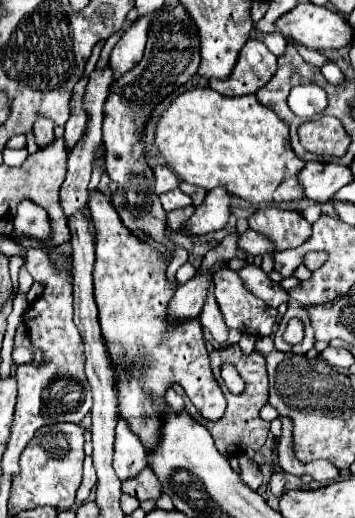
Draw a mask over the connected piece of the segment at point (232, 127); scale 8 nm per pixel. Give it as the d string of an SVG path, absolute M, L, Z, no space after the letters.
M211 87L187 89L185 93L175 97L157 119L155 147L159 149L159 155L167 161L169 169L173 169L173 173L181 181L199 185L207 191L217 185L225 185L229 193L239 195L253 205L269 201L293 201L305 197L301 185L297 183L297 171L305 163L297 159L289 145L289 127L269 107L263 107L255 95L225 97Z

